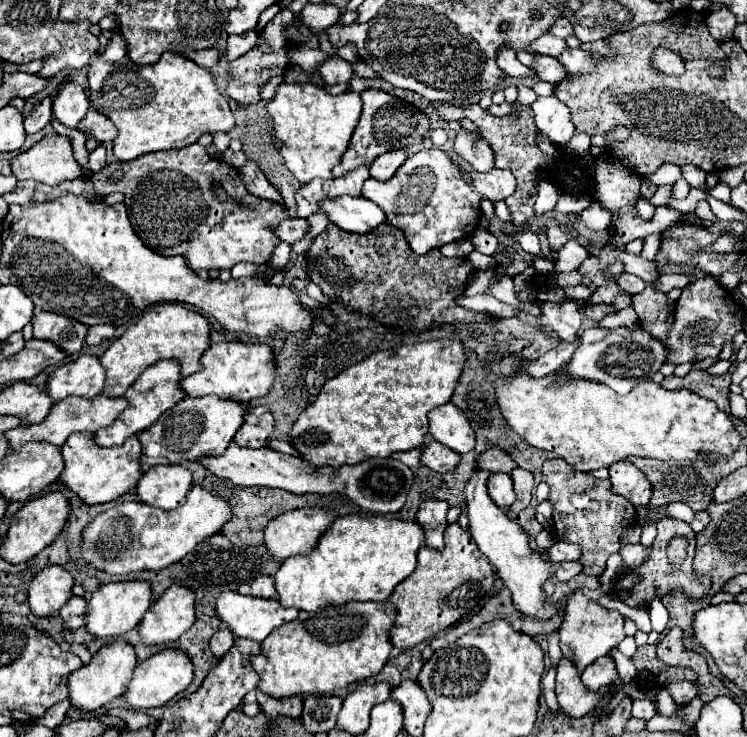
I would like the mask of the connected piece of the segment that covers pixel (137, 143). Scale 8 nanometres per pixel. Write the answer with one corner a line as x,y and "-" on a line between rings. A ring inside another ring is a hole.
167,51
155,65
147,67
135,67
131,59
117,63
97,59
89,65
89,93
93,109
109,117
119,129
113,141
117,161
187,147
197,143
203,133
231,131
235,127
233,111
227,97
219,93
213,75
181,53

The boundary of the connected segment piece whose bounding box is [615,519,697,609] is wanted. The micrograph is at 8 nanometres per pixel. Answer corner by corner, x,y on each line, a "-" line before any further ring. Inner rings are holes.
663,519
657,523
657,537
653,541
653,549
651,549
651,557
637,569
633,571
627,571
621,575
621,579
615,583
615,591
617,591
617,597
629,605
629,607
647,607
647,603
651,603
655,599
655,595
663,597
667,595
669,591
681,591
681,581
683,581
683,575
685,571
695,571
693,569
693,557
695,557
695,533
691,529
689,523
683,523
683,521
677,521
677,519
-
675,535
683,535
689,542
689,553
685,559
685,565
675,571
669,563
667,563
667,545
669,545
669,539
675,537

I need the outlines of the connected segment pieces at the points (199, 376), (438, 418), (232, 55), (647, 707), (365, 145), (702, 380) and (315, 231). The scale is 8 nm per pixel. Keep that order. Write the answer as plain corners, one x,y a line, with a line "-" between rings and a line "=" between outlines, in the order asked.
239,341
231,343
217,343
211,345
201,357
201,371
185,377
181,381
181,389
189,397
207,397
217,395
221,399
235,399
239,403
249,403
255,397
263,397
273,383
273,363
275,355
269,345
245,345
=
453,403
435,407
427,417
429,417
429,435
435,441
443,443
445,447
453,449
459,455
473,451
475,447
473,427
465,419
465,415
457,407
453,407
=
247,31
243,35
229,35
229,39
227,39
227,51
225,51
227,59
233,61
233,59
241,57
243,53
247,53
257,43
257,39
259,39
257,31
=
633,701
633,715
649,721
655,715
655,707
651,701
=
371,87
371,89
361,91
361,99
363,99
363,113
359,119
359,125
355,127
347,153
337,163
337,167
333,167
335,177
341,177
361,165
369,165
381,153
395,151
395,149
409,149
413,145
419,145
431,131
429,117
423,111
419,111
415,105
403,99
397,99
395,95
389,95
381,89
=
691,369
691,373
685,377
675,377
675,375
665,377
661,381
661,385
665,389
691,389
705,399
713,399
723,413
731,415
731,411
729,411
731,373
709,375
709,373
703,373
699,369
=
314,213
307,218
309,223
309,231
302,240
313,241
317,235
323,232
326,226
329,224
329,220
324,213

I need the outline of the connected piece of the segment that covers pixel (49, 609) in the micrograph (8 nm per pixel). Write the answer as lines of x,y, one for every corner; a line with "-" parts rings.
57,565
39,571
29,585
29,607
37,617
47,617
57,613
71,597
73,579

